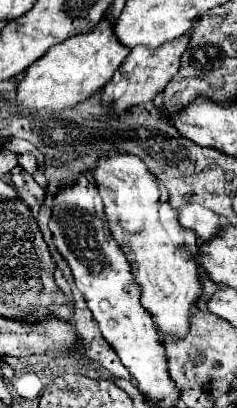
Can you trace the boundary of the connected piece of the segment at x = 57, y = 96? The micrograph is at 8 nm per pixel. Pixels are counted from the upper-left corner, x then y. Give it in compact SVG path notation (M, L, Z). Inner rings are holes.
M101 20L89 34L79 34L77 38L69 38L69 42L61 42L61 46L49 48L25 74L17 84L17 108L19 114L29 114L33 110L65 110L75 104L87 100L95 92L99 92L121 66L129 48L121 46L113 34L113 26Z

